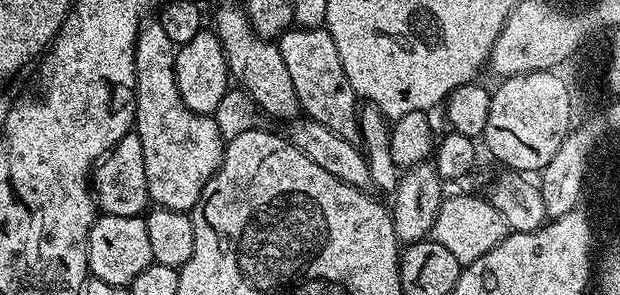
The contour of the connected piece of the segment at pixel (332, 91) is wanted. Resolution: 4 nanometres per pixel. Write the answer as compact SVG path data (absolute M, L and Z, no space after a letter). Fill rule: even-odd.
M290 27L281 34L276 47L283 55L291 83L295 83L295 95L299 95L304 116L310 121L323 123L323 127L335 131L335 135L356 142L359 137L359 105L347 79L347 71L343 71L343 59L339 59L335 39L331 39L328 29Z

